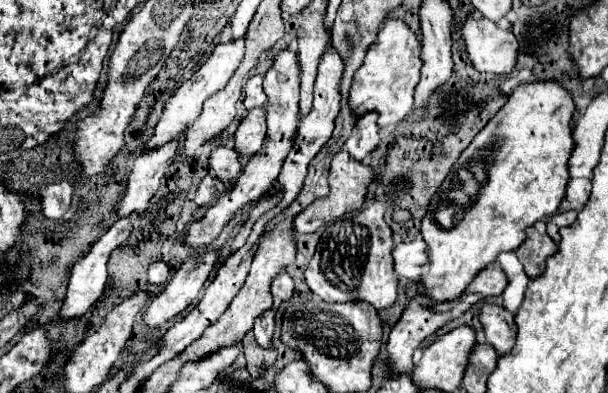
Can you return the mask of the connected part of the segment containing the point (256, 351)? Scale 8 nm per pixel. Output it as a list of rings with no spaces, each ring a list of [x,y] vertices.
[[[251,330],[245,334],[245,340],[241,340],[241,342],[243,342],[243,352],[245,352],[245,358],[247,358],[247,370],[249,370],[249,374],[259,376],[265,370],[267,362],[271,364],[271,360],[275,360],[273,348],[261,348],[261,346],[257,346]]]

